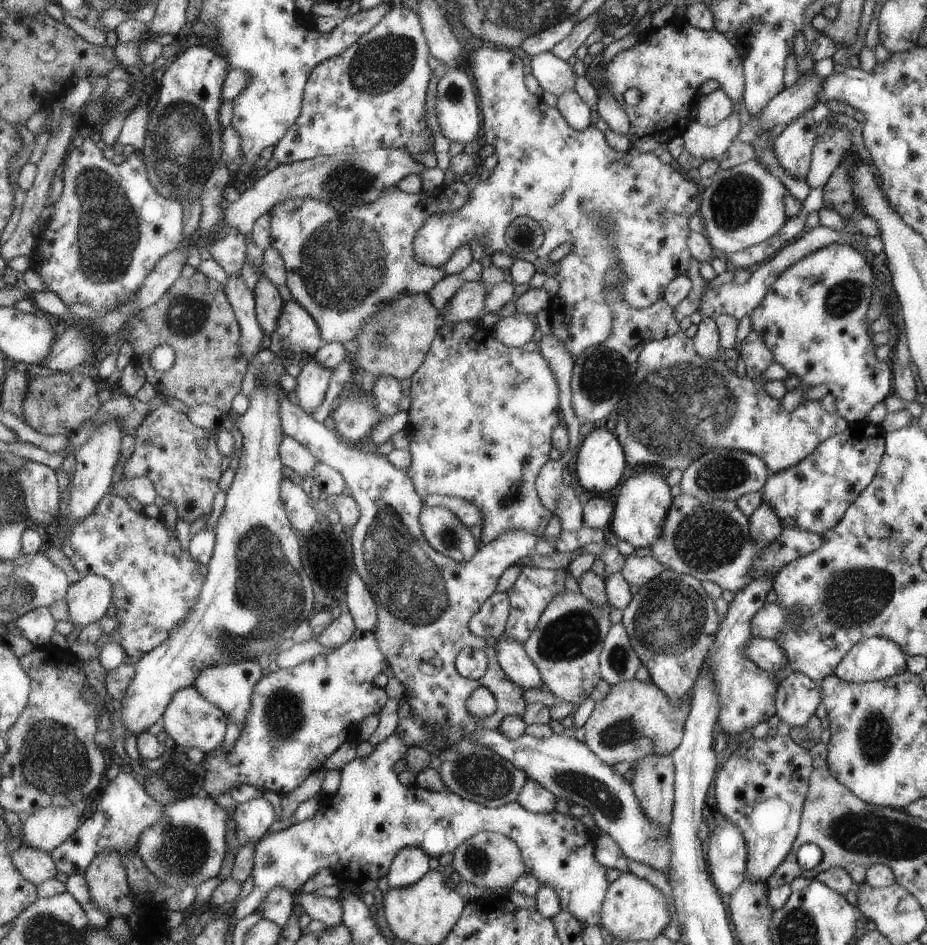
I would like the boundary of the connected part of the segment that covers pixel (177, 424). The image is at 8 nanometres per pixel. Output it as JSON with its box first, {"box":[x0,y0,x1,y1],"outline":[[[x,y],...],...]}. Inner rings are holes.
{"box":[123,405,221,523],"outline":[[[161,405],[156,410],[149,411],[141,423],[135,428],[134,452],[125,462],[123,474],[125,477],[145,477],[153,483],[155,492],[173,502],[176,508],[177,518],[191,523],[198,516],[207,514],[211,510],[211,500],[217,492],[217,480],[219,480],[219,466],[221,466],[221,453],[215,446],[215,433],[210,430],[203,430],[195,426],[184,412],[178,412],[170,405]],[[197,438],[207,439],[205,450],[197,448]]]}

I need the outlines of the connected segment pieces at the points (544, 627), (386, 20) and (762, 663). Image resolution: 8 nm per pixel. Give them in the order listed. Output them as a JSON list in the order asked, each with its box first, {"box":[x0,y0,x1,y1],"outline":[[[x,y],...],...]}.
[{"box":[522,592,609,706],"outline":[[[580,592],[555,595],[538,619],[537,627],[522,645],[536,664],[542,684],[559,700],[579,706],[599,682],[598,656],[605,632],[609,630],[609,609],[591,604]]]},{"box":[271,6,433,164],"outline":[[[393,6],[388,8],[382,19],[370,31],[367,31],[365,35],[359,37],[353,44],[350,44],[345,51],[339,52],[338,55],[330,56],[321,63],[317,63],[313,70],[311,70],[308,79],[306,80],[305,88],[302,92],[302,108],[301,112],[293,126],[289,128],[273,145],[273,151],[271,158],[278,162],[278,164],[292,163],[293,161],[302,161],[305,159],[311,159],[317,155],[350,155],[351,153],[358,153],[361,151],[374,151],[380,148],[389,149],[406,149],[410,155],[418,155],[419,153],[425,153],[428,149],[432,148],[433,134],[429,132],[427,124],[425,124],[425,92],[427,92],[427,80],[429,76],[432,76],[429,66],[425,64],[425,58],[427,58],[428,44],[425,44],[425,36],[422,31],[422,26],[419,26],[417,16],[411,12],[411,10],[405,10],[403,6]]]},{"box":[742,637,787,674],"outline":[[[752,637],[742,652],[747,660],[753,661],[760,669],[772,674],[787,660],[784,650],[773,639]]]}]

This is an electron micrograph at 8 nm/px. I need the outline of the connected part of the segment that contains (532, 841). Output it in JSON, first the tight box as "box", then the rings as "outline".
{"box":[230,733,609,925],"outline":[[[395,733],[389,734],[373,747],[368,756],[355,757],[343,766],[335,794],[320,798],[318,809],[312,818],[259,839],[253,849],[254,861],[251,871],[253,886],[239,904],[233,905],[230,914],[235,920],[239,921],[253,913],[261,906],[263,897],[269,894],[273,887],[283,887],[293,893],[322,869],[328,869],[339,881],[346,883],[377,880],[386,876],[394,856],[403,847],[420,848],[428,857],[437,859],[445,852],[452,853],[463,840],[469,839],[476,832],[489,831],[502,834],[518,845],[525,861],[525,872],[538,880],[540,885],[554,889],[561,909],[574,916],[582,925],[599,924],[602,902],[609,886],[605,878],[607,868],[595,861],[593,848],[596,836],[587,830],[578,818],[566,817],[555,810],[545,814],[527,812],[515,801],[489,808],[458,797],[449,791],[434,792],[418,786],[408,786],[403,784],[403,780],[399,780],[399,772],[395,772],[395,762],[406,752],[407,748],[403,741],[400,741]]]}

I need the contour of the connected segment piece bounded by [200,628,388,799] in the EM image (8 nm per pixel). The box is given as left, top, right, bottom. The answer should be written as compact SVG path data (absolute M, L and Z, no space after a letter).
M355 628L349 640L325 655L315 655L291 668L275 670L263 675L253 688L249 716L240 728L232 748L225 751L222 742L213 751L207 751L201 760L204 777L200 792L214 799L219 794L244 784L257 789L273 791L279 796L293 793L310 772L321 769L324 760L345 741L357 743L357 729L361 719L379 713L388 696L385 690L373 684L375 674L384 672L388 664L377 645L372 631Z

